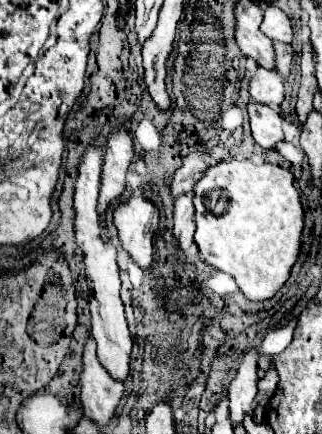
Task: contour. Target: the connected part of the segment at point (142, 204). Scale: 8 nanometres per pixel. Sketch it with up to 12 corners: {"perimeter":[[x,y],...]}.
{"perimeter":[[145,196],[113,208],[123,248],[147,270],[159,210]]}

